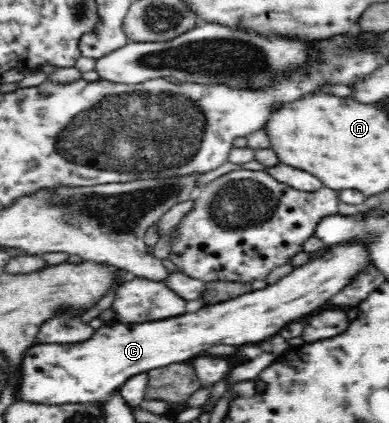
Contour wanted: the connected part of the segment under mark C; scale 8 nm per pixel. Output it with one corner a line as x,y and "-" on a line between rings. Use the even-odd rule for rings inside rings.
343,244
327,247
327,252
305,265
294,268
291,273
272,285
253,290
244,295
218,302
205,304
196,312
188,312
167,320
145,321
142,323
111,322
104,324
89,340
71,344
43,344
37,342
33,348
25,351
21,362
21,382
16,386
16,400
25,400
31,404
61,406
61,404
102,404
109,395
123,386
129,378
139,374
163,368
175,363
189,362
194,356
205,354
209,347
216,344
228,344
234,347
260,344
267,341
289,322
299,320
301,316
317,310
336,295
349,281
355,278
370,258
362,244

